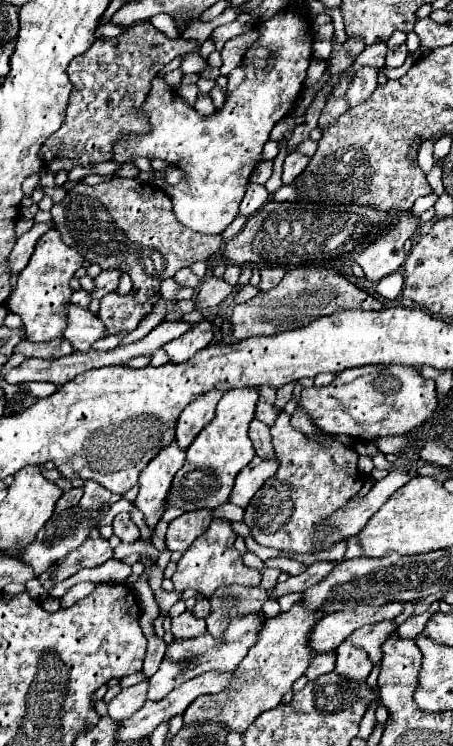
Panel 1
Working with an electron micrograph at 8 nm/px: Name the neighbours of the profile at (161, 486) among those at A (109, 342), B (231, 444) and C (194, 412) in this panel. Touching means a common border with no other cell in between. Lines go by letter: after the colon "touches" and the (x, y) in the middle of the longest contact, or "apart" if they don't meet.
A: apart
B: touches (173, 479)
C: touches (179, 447)

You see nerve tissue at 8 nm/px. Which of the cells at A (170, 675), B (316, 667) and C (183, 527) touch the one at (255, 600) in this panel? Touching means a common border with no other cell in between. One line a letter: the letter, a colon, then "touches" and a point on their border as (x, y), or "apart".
A: touches (228, 623)
B: apart
C: apart

